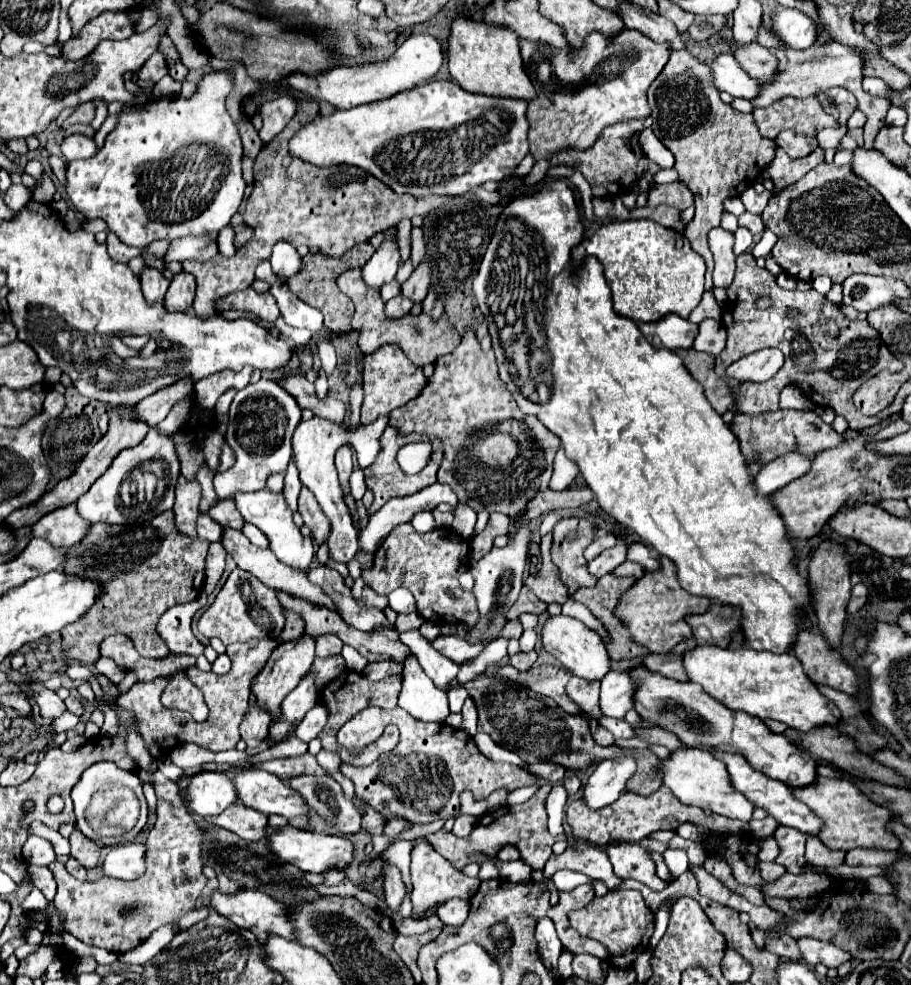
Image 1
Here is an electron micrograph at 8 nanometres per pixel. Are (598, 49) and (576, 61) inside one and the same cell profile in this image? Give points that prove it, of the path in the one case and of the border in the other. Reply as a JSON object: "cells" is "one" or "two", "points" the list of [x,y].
{"cells":"one","points":[[585,52]]}

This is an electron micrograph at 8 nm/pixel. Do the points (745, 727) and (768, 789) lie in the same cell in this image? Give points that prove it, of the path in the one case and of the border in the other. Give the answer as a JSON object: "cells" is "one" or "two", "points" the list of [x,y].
{"cells":"two","points":[[713,753],[716,750],[740,753],[747,758],[751,767],[764,773],[767,777],[771,777],[771,779],[783,781],[785,785],[792,788]]}

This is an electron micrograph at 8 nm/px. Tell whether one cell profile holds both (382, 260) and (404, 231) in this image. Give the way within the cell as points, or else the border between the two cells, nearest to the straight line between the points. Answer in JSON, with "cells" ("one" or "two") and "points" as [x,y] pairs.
{"cells":"two","points":[[396,236],[401,254],[401,263]]}

